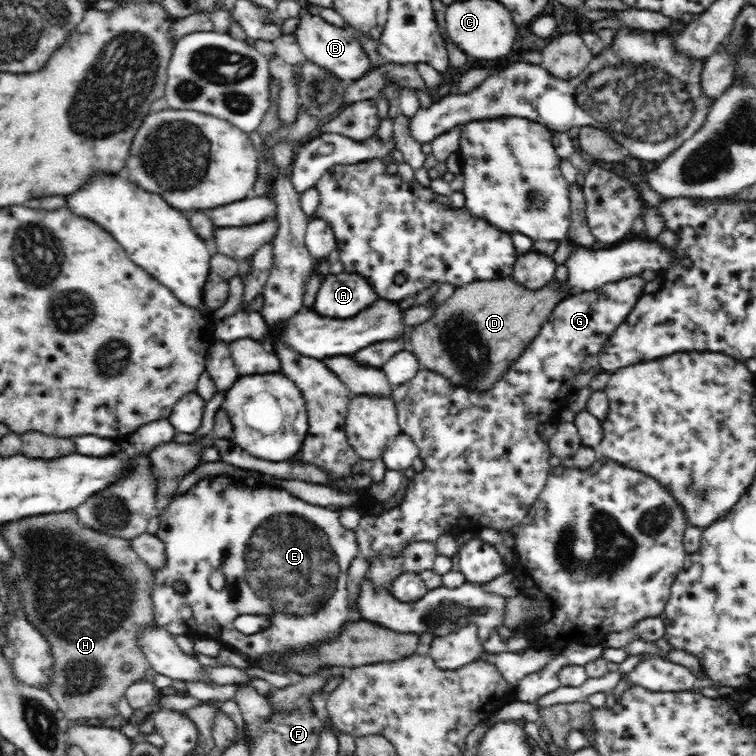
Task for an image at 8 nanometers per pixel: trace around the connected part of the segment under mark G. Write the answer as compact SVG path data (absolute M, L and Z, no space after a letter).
M636 275L604 284L590 292L566 297L554 307L538 336L490 390L472 391L450 382L437 372L422 368L412 380L394 386L391 396L397 408L401 432L412 437L416 443L424 467L408 482L400 505L390 510L365 514L359 520L356 534L360 556L366 560L399 556L408 544L424 541L434 543L450 530L450 526L458 523L459 526L474 523L500 532L516 530L542 492L551 472L548 463L551 450L547 441L540 437L538 426L556 420L560 407L554 401L559 395L568 393L570 383L581 372L580 364L584 358L598 354L616 328L625 322L628 313L632 312L633 306L644 294L647 282Z

